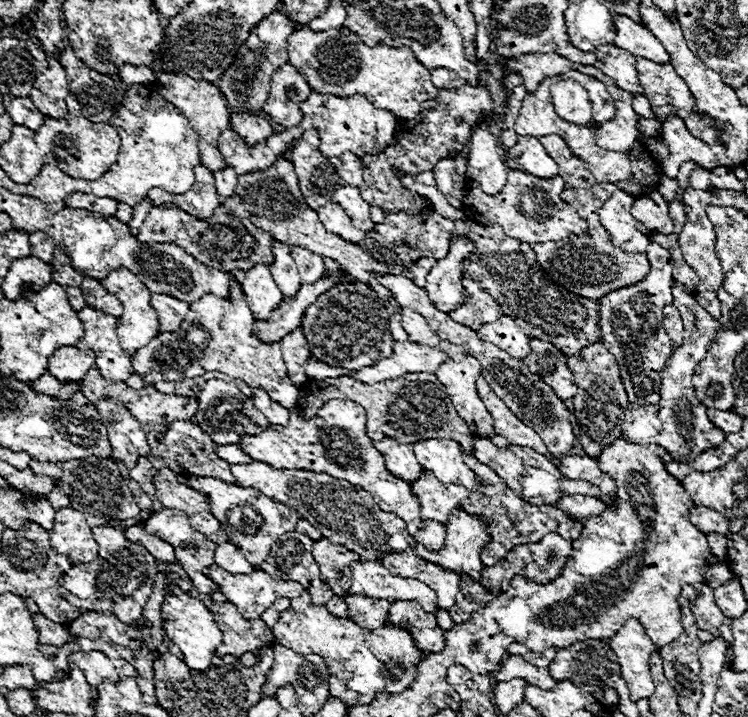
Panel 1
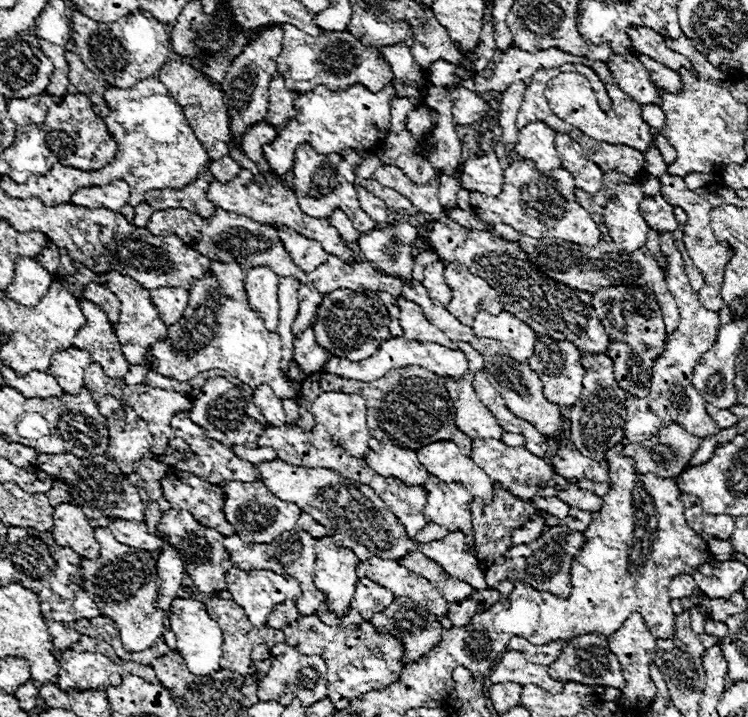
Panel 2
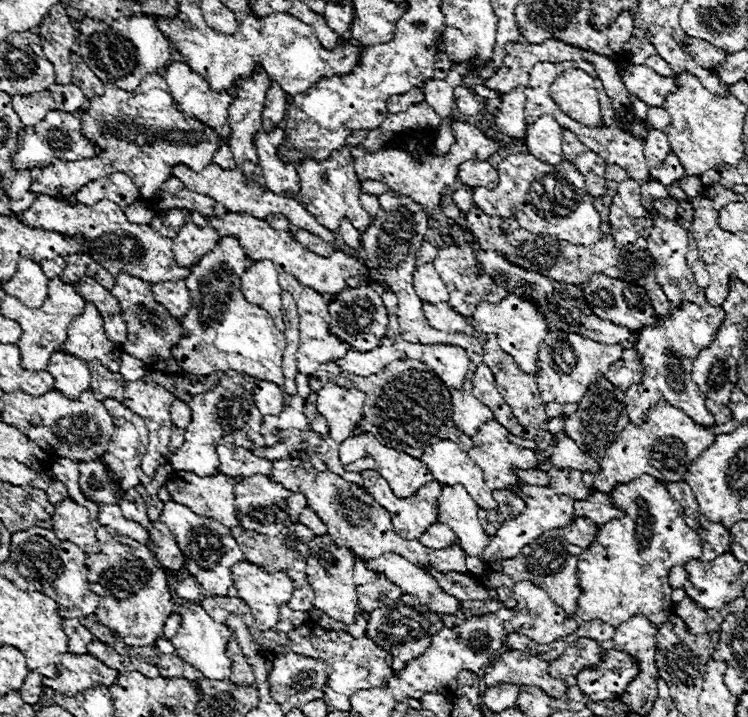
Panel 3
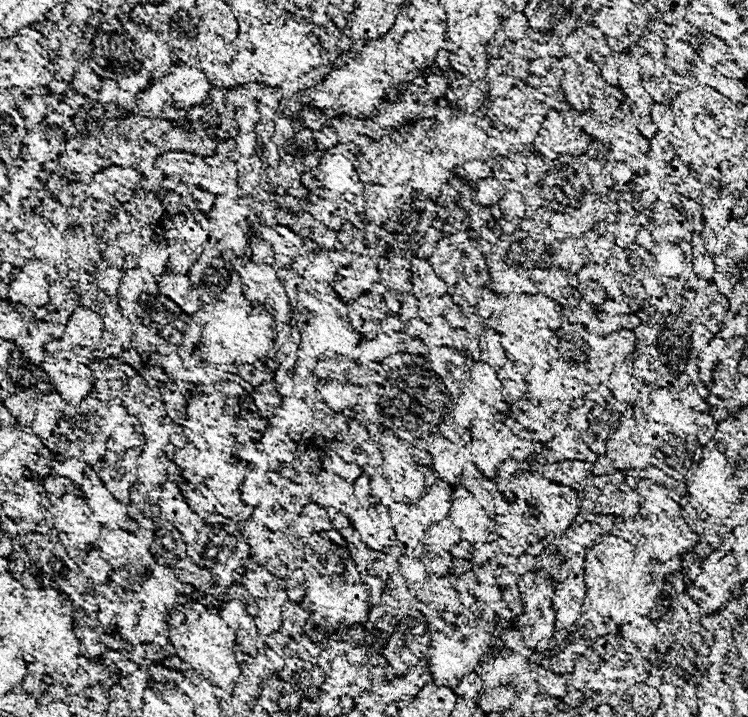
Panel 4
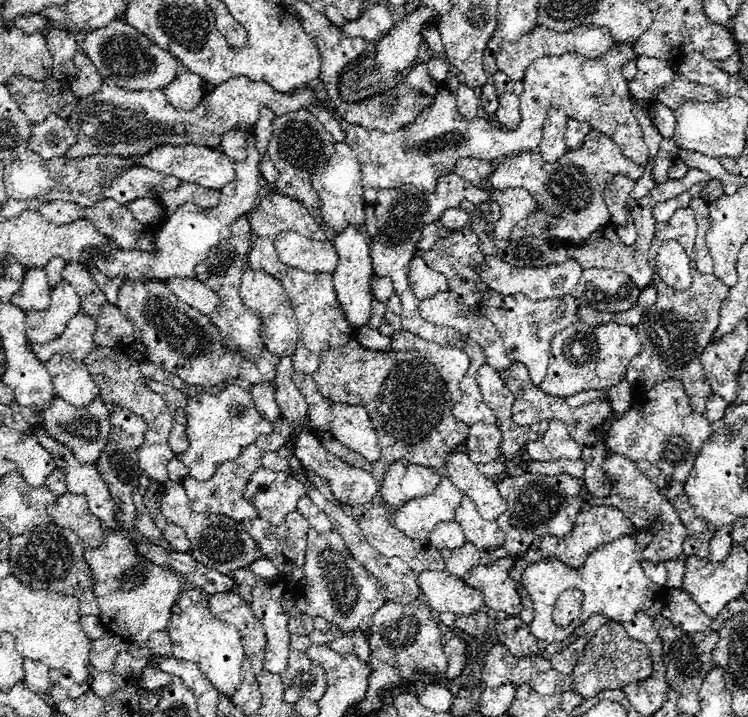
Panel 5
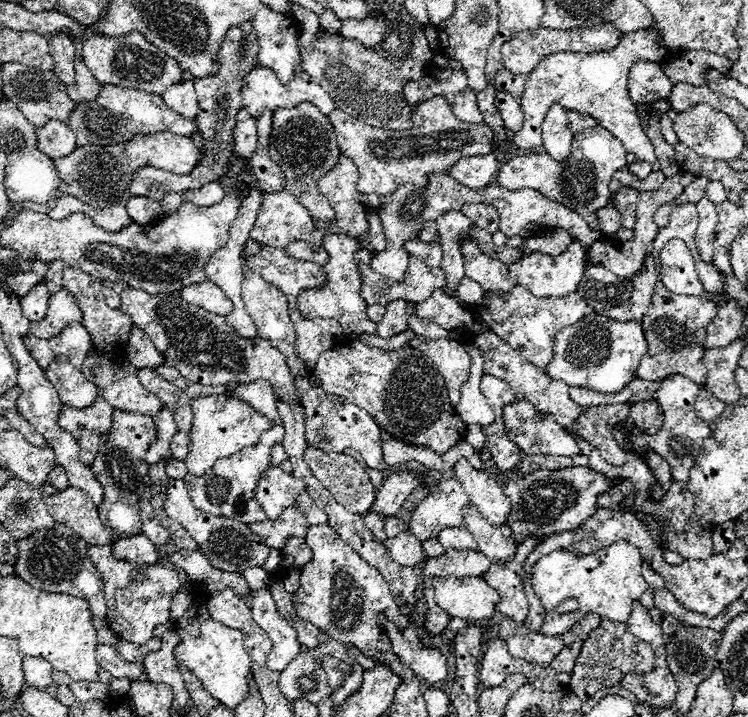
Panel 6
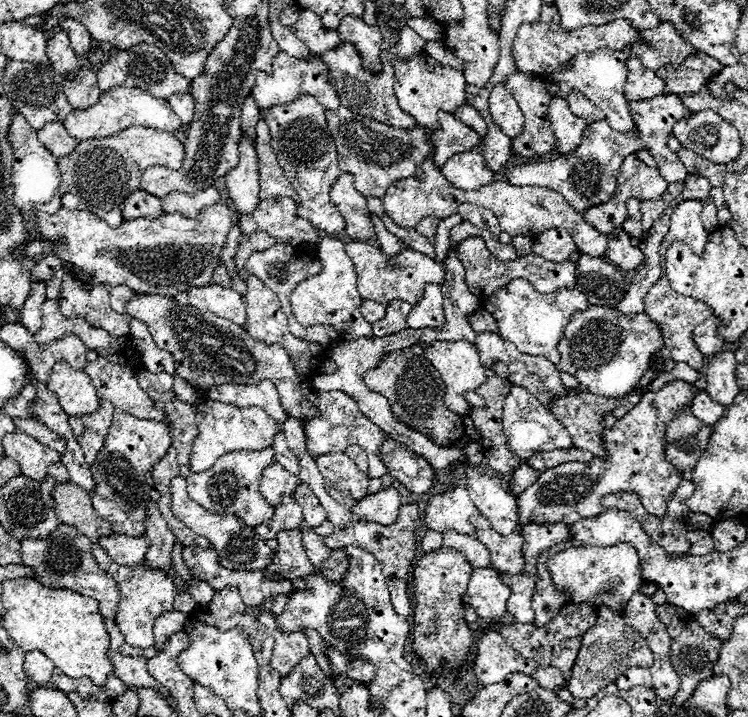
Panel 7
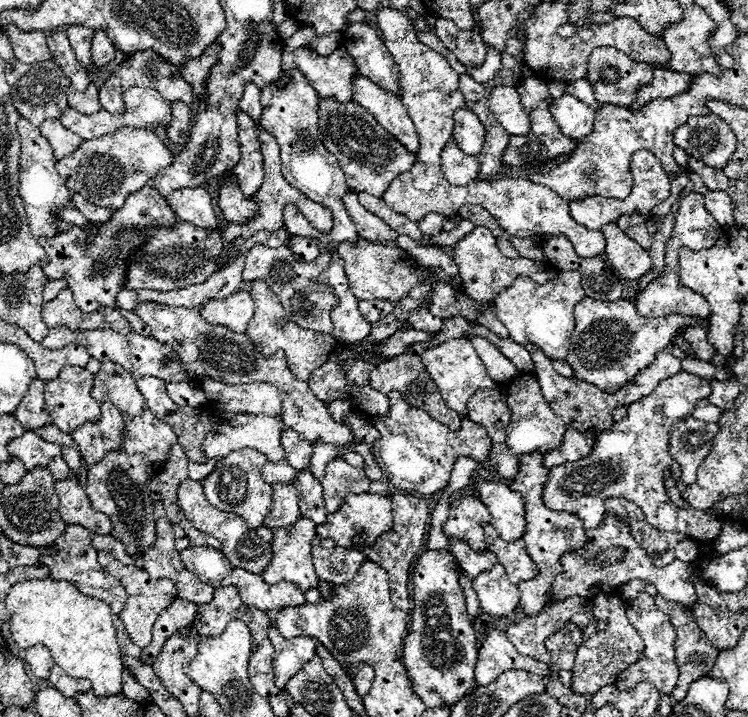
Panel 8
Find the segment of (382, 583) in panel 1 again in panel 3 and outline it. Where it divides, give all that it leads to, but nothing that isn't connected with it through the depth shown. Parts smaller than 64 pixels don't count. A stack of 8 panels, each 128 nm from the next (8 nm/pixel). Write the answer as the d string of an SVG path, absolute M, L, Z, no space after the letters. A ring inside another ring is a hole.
M384 554L380 558L372 558L368 564L372 570L386 574L390 582L402 588L404 594L420 598L420 602L424 602L438 614L456 614L456 610L460 608L460 602L446 594L426 570L408 562L404 556Z

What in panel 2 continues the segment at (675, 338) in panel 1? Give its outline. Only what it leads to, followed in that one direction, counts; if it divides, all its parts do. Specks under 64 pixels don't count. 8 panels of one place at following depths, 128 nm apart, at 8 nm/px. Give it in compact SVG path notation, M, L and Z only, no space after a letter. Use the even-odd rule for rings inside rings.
M604 174L604 182L602 182L602 190L598 194L586 194L582 190L576 190L576 198L580 202L580 206L584 206L594 222L598 224L600 232L602 232L602 240L592 246L592 248L586 248L586 246L578 246L578 244L572 244L572 242L558 242L558 240L552 240L552 238L528 238L528 236L522 236L522 234L516 234L516 230L512 230L510 226L504 226L502 222L500 224L492 224L492 222L482 222L482 218L476 218L476 214L472 212L464 212L460 208L448 208L446 214L458 222L460 226L464 228L472 228L472 230L492 230L498 238L504 238L504 240L514 240L518 242L518 246L528 252L528 258L534 266L538 266L546 276L550 276L552 280L556 282L562 282L570 288L576 288L576 290L582 290L582 292L596 292L604 286L620 286L620 284L638 284L638 286L648 286L650 290L654 290L658 302L660 302L660 308L662 308L662 318L664 318L664 324L666 324L666 330L668 332L674 332L676 326L678 326L678 306L672 298L672 294L668 292L666 288L666 282L664 282L664 272L662 268L658 266L656 258L650 254L650 250L646 246L642 246L636 254L628 254L628 252L622 252L616 248L616 244L612 242L612 238L608 236L606 232L606 226L602 224L602 208L606 206L612 190L616 184L630 184L630 182L638 182L638 178L628 178L626 174Z

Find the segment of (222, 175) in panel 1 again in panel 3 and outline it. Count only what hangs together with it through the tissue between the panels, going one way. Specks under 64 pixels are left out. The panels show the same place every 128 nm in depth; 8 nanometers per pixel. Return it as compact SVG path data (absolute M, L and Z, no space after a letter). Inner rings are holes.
M224 144L224 146L218 148L218 152L214 154L214 162L218 166L222 166L222 168L236 168L236 162L232 158L232 152L230 152L230 146L228 144Z

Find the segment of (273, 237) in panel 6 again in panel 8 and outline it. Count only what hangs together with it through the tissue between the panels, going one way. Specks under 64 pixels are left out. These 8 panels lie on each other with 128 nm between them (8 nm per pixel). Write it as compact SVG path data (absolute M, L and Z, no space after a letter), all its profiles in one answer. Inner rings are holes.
M222 174L218 180L218 208L228 222L246 222L256 214L256 202L244 198L242 190L234 186L232 174Z

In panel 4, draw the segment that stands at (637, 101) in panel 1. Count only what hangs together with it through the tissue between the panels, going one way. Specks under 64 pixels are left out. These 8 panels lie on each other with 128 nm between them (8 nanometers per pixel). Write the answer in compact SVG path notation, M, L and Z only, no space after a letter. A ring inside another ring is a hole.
M652 104L650 106L650 116L656 122L660 132L668 132L674 126L674 114L670 110L670 106L664 104Z

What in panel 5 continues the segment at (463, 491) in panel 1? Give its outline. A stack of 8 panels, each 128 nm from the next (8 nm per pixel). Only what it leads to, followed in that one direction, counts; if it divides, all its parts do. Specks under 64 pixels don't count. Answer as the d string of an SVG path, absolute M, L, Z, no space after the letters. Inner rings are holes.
M466 496L464 502L454 512L454 520L462 526L464 536L470 544L474 544L478 550L484 552L494 552L498 546L504 544L506 536L498 528L496 522L484 520L476 508L476 504Z

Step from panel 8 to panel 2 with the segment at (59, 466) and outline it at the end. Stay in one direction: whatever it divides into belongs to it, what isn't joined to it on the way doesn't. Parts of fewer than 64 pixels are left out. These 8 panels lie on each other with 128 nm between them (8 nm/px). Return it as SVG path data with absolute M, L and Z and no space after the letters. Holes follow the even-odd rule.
M56 480L54 486L52 486L52 490L48 490L46 494L48 494L48 500L52 502L52 506L58 506L58 504L62 504L62 502L70 502L68 486L66 486L64 482L60 482L60 480Z

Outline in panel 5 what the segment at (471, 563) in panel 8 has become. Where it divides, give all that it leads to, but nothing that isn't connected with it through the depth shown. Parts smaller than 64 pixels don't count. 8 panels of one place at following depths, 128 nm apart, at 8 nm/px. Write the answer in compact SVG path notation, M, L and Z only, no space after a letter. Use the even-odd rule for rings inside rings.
M440 522L440 526L436 526L432 530L428 540L436 550L444 550L444 548L454 550L454 548L460 548L466 544L462 528L456 522Z

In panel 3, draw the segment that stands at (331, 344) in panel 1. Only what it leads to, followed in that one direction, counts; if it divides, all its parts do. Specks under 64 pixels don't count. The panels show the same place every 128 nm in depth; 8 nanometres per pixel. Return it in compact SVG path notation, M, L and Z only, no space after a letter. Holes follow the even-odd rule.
M362 286L362 288L348 288L342 290L336 300L328 306L330 310L330 330L344 342L348 342L354 350L366 352L378 346L380 338L386 336L386 326L388 326L388 312L386 306L382 304L380 294L370 288L370 286Z

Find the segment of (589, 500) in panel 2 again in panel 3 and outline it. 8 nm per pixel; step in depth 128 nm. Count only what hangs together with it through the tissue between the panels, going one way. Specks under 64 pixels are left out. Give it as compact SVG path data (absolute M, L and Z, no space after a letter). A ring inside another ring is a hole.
M550 468L548 472L550 488L556 490L556 494L568 494L574 500L586 500L590 496L590 490L582 482L580 470L556 470Z

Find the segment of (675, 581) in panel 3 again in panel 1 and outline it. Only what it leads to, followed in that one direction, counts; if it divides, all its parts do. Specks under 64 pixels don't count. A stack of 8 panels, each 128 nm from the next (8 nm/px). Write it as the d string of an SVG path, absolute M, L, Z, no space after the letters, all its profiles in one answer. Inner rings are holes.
M696 584L696 586L684 586L678 598L680 606L690 608L692 614L696 616L696 624L710 632L712 636L720 636L726 642L732 642L730 634L730 618L724 618L720 608L714 602L714 594L706 584Z

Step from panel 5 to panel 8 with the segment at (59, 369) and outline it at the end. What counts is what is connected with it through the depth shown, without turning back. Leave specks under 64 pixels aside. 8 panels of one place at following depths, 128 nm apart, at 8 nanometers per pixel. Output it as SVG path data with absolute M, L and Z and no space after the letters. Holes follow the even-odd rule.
M64 366L64 370L60 372L60 376L56 380L46 382L44 400L46 400L46 406L48 406L50 422L58 430L72 434L72 430L76 430L76 426L82 426L84 422L100 420L100 402L96 402L90 396L92 386L94 386L94 376L88 370L74 368L74 366Z

